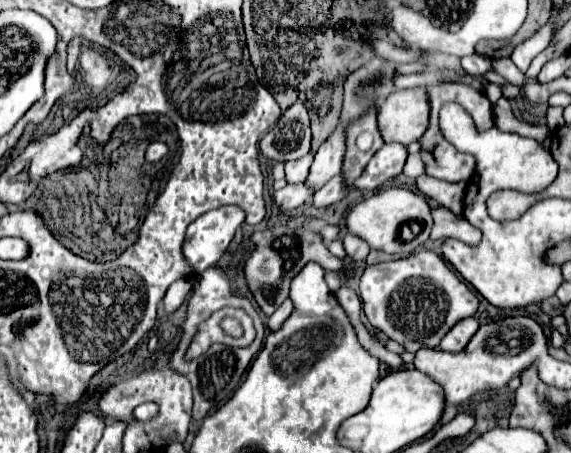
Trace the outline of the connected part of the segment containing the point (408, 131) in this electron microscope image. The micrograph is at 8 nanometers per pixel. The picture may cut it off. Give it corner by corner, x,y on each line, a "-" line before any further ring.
424,88
396,90
378,108
378,128
384,142
412,144
428,128
428,94

